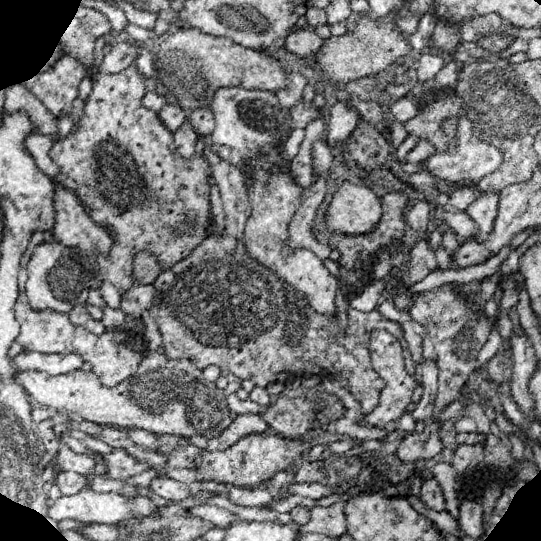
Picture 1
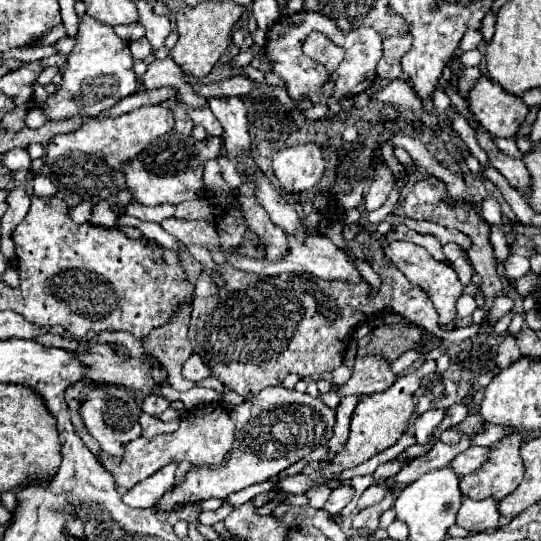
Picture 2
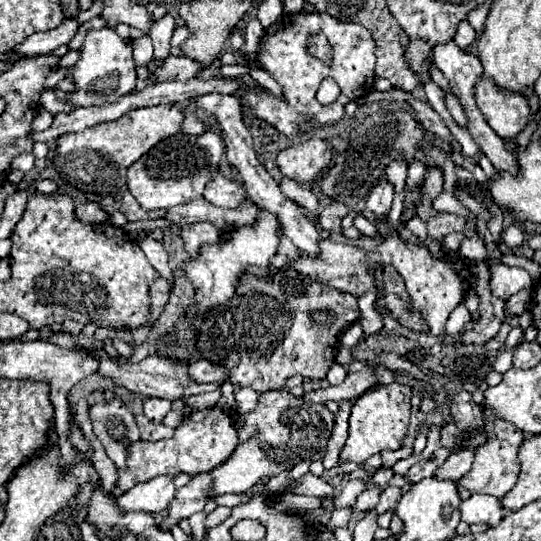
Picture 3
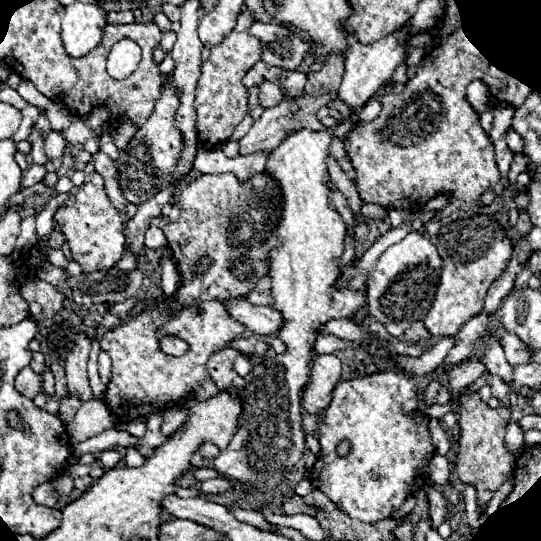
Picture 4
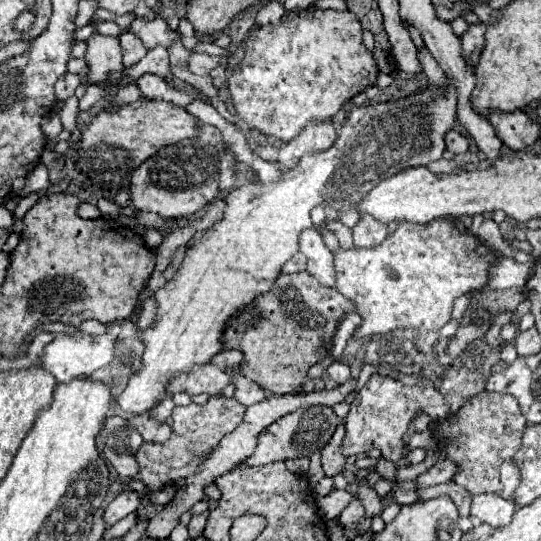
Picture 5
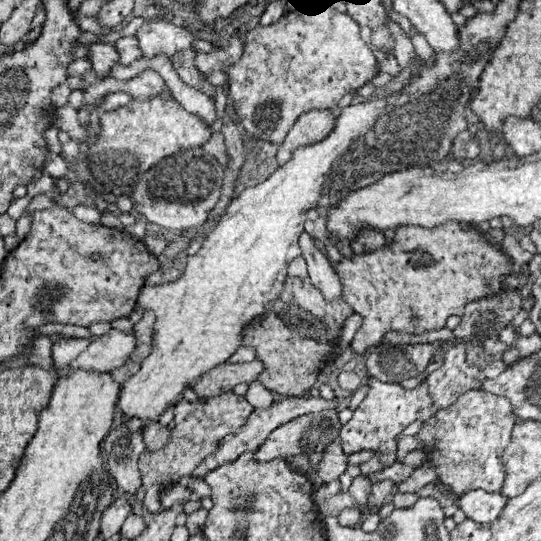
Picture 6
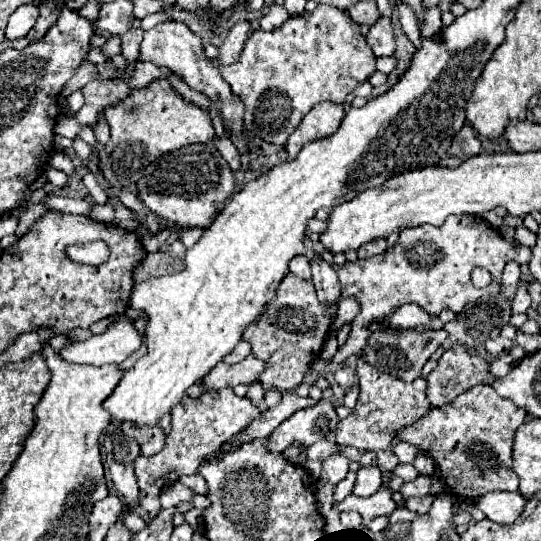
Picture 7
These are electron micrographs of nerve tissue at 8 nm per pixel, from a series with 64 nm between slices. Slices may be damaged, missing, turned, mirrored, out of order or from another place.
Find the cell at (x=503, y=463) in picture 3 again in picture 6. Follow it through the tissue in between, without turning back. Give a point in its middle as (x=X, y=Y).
(x=468, y=439)

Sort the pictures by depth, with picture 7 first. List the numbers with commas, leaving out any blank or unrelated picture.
7, 6, 5, 4, 3, 2, 1

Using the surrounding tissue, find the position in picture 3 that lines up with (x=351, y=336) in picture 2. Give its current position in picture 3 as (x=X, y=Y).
(x=345, y=340)

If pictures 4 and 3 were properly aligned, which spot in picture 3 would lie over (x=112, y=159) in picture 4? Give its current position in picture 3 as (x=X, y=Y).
(x=322, y=459)

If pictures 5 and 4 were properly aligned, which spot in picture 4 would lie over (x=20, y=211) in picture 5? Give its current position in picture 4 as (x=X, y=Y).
(x=500, y=155)

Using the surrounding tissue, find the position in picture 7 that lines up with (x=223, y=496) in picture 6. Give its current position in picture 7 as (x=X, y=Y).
(x=226, y=496)

